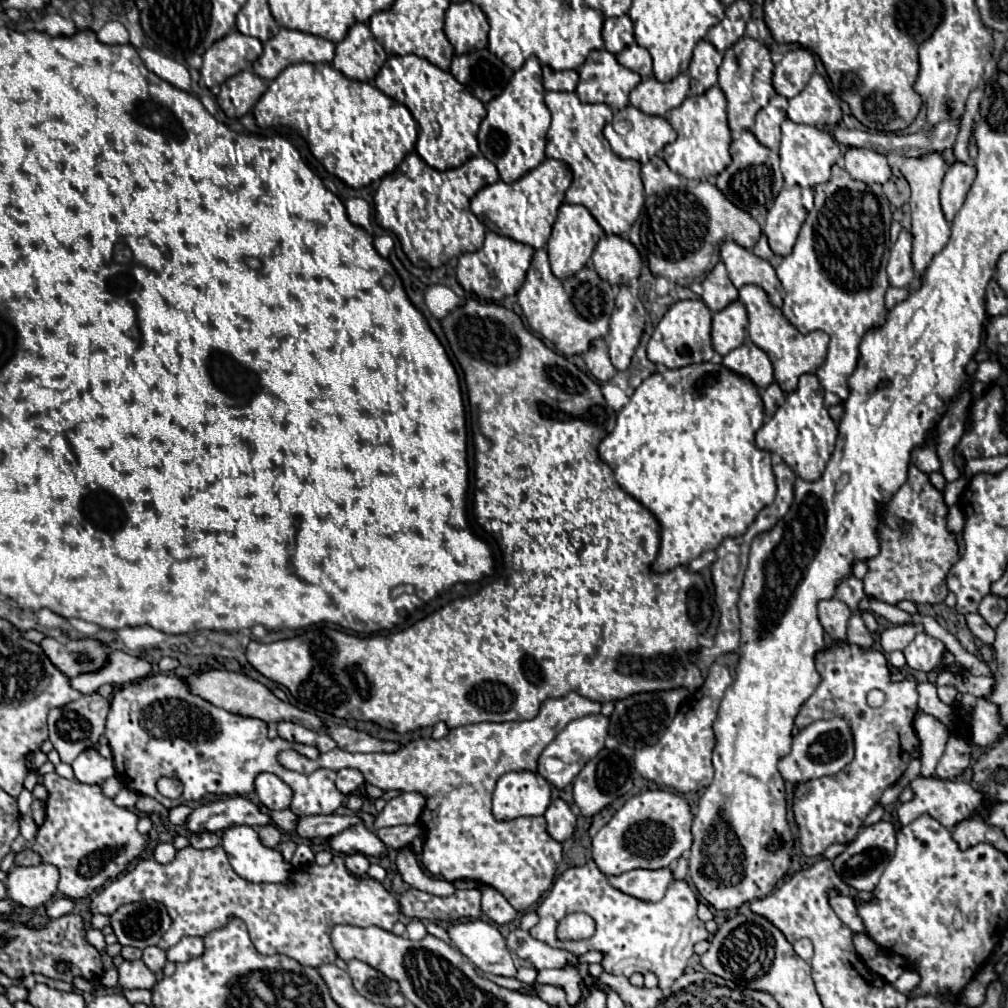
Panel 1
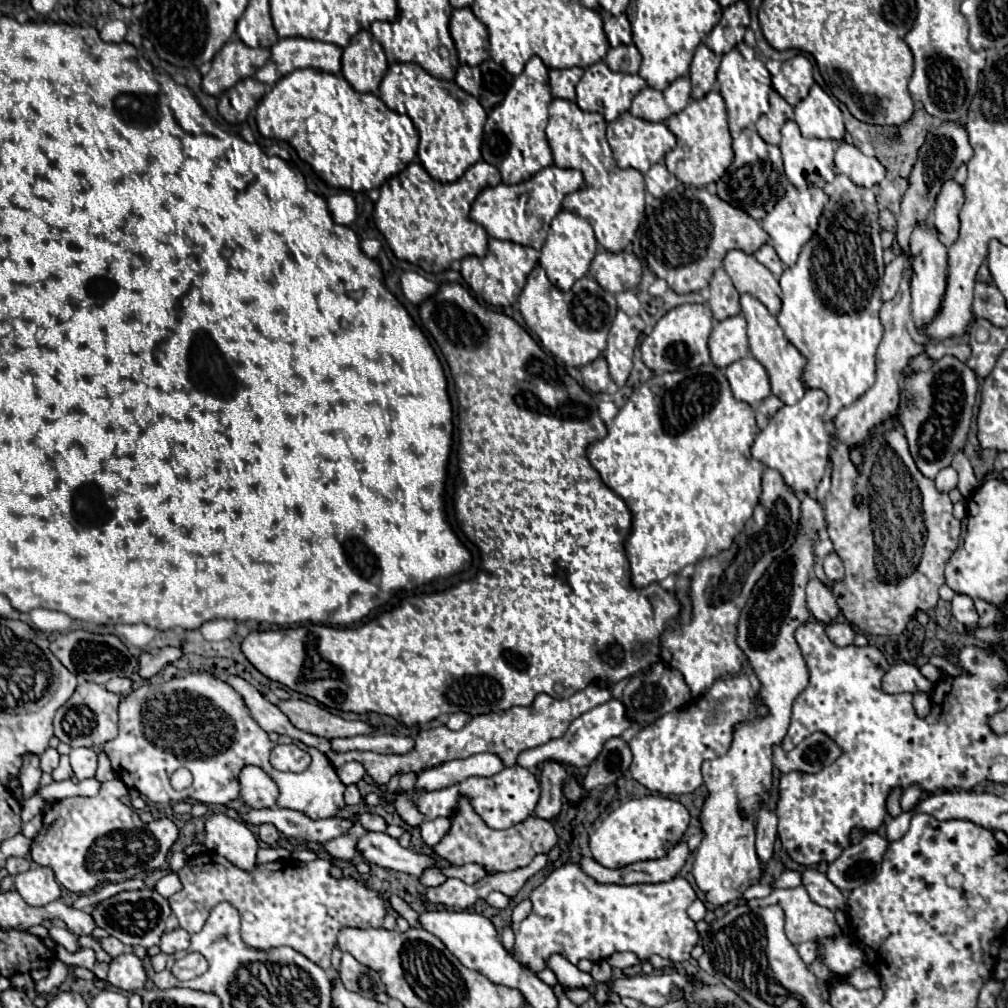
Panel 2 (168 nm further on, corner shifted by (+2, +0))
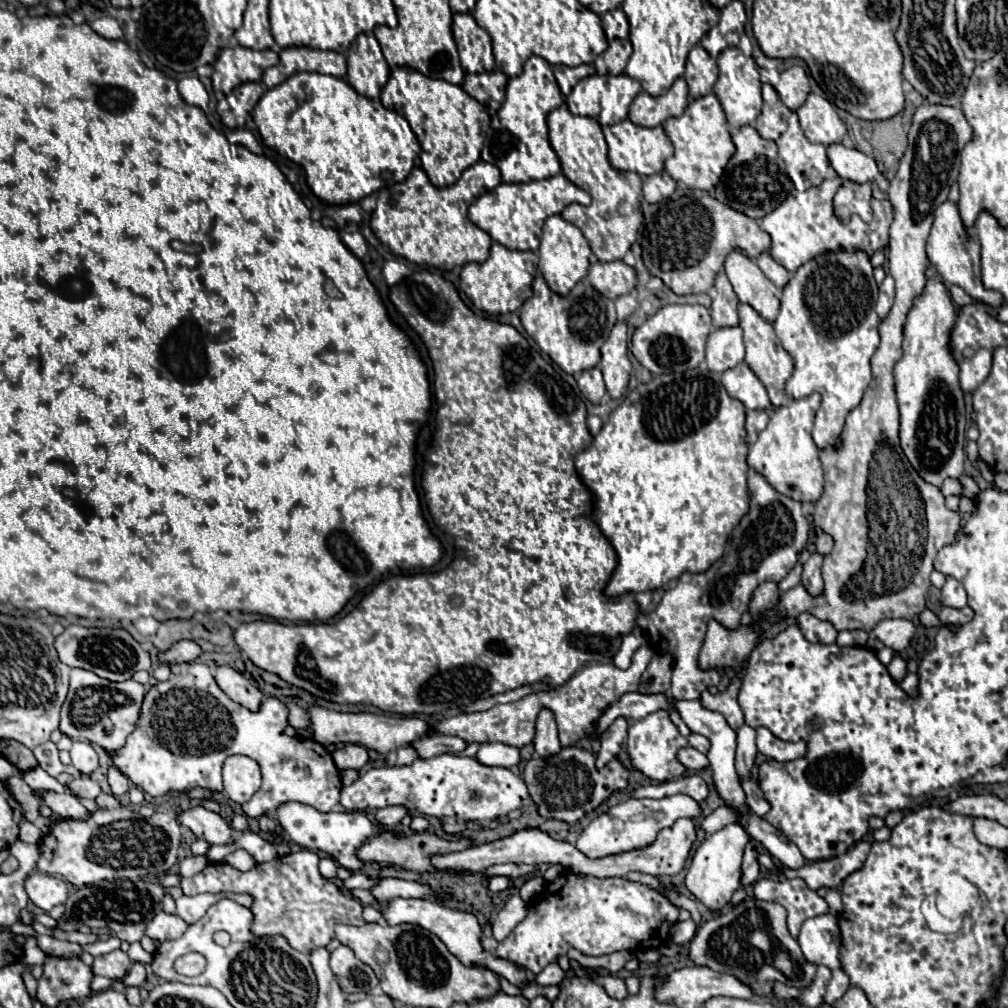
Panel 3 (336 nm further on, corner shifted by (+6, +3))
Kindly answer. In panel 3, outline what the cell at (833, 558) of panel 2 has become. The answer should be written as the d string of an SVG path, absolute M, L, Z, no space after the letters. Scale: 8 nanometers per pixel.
M822 533L822 535L816 539L816 551L818 551L820 555L824 555L824 557L826 557L832 549L834 549L834 539L832 539L830 535Z

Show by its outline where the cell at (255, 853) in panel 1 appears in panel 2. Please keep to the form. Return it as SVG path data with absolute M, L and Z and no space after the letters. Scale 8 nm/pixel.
M212 814L204 824L204 846L242 870L252 870L256 866L258 842L254 834L238 820L226 814Z

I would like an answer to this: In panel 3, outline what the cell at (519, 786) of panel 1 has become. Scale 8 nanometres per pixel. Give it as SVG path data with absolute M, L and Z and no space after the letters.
M444 753L444 755L432 757L432 759L416 759L412 765L404 765L404 767L370 769L352 785L342 787L342 793L340 793L340 805L346 811L372 813L372 811L388 807L388 805L404 805L410 811L416 811L418 815L424 815L424 817L438 817L438 819L452 817L458 821L504 819L512 811L522 809L526 799L530 799L530 793L520 775L512 773L506 767L486 767L486 765L480 765L474 757L460 757L460 755L452 755L452 753Z

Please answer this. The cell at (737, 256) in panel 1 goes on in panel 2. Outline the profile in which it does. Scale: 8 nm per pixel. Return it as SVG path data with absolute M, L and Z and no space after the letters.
M730 250L724 258L724 270L740 294L750 294L760 300L772 316L780 312L778 280L754 256L742 250Z

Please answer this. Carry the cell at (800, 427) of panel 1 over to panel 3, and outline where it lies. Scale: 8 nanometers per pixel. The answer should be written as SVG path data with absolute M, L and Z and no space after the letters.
M812 393L804 399L794 399L788 405L774 409L766 429L758 435L756 443L750 445L748 451L748 465L762 473L776 491L800 503L814 503L822 495L824 473L818 457L818 447L812 439L814 415L820 407L820 401L822 397L818 393Z

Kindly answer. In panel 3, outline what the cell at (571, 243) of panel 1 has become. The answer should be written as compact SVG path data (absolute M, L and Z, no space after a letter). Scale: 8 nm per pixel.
M560 215L548 217L542 231L544 233L542 233L542 239L540 239L540 249L538 249L538 255L540 255L538 269L544 275L544 279L546 279L546 283L552 291L556 291L558 295L568 295L568 291L580 279L586 277L586 271L588 271L588 265L590 265L590 253L592 253L590 245L586 241L586 237L582 235L582 231L576 225L562 219Z

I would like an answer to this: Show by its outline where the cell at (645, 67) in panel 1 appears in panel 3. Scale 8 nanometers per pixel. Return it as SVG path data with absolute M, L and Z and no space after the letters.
M614 39L609 42L608 49L596 59L596 71L598 73L610 73L610 75L620 75L624 73L624 67L630 59L633 49L630 43L621 39Z

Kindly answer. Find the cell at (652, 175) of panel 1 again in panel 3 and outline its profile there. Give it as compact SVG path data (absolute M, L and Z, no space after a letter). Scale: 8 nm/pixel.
M666 171L644 177L642 191L644 191L646 201L650 201L650 203L658 203L658 201L668 199L674 193L674 189L676 189L676 181Z

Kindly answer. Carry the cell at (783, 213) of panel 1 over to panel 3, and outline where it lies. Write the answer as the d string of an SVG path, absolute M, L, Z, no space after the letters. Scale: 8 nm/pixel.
M828 179L817 187L808 187L804 191L795 189L790 191L788 199L780 203L772 213L768 213L764 219L760 219L760 227L772 237L772 247L770 255L776 263L786 267L790 273L794 273L802 263L808 259L824 253L824 251L834 251L834 249L854 249L854 247L864 247L868 255L872 255L878 249L884 249L888 243L888 227L892 223L892 205L888 199L872 199L872 209L874 217L870 223L862 221L860 217L852 217L850 223L840 223L832 215L832 197L836 189L840 187L840 179Z

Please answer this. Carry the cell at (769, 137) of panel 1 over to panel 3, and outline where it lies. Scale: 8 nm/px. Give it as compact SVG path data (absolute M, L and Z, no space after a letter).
M762 85L762 99L764 99L762 113L754 121L754 129L760 133L760 137L774 141L786 129L790 109L780 101L772 85Z

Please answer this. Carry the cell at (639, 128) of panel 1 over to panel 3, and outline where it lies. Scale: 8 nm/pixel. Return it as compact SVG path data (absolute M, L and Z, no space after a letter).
M624 119L620 123L614 123L612 127L604 127L604 137L608 143L608 157L610 165L620 171L636 171L638 175L652 175L656 171L664 169L664 161L672 155L674 147L664 129L658 127L640 127L634 125L630 119Z

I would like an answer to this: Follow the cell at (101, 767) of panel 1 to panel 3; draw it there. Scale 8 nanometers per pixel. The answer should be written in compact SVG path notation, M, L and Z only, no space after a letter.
M74 741L72 749L70 749L70 757L72 757L72 765L82 771L82 773L94 773L98 769L98 755L92 749L90 743L82 743L82 741Z

